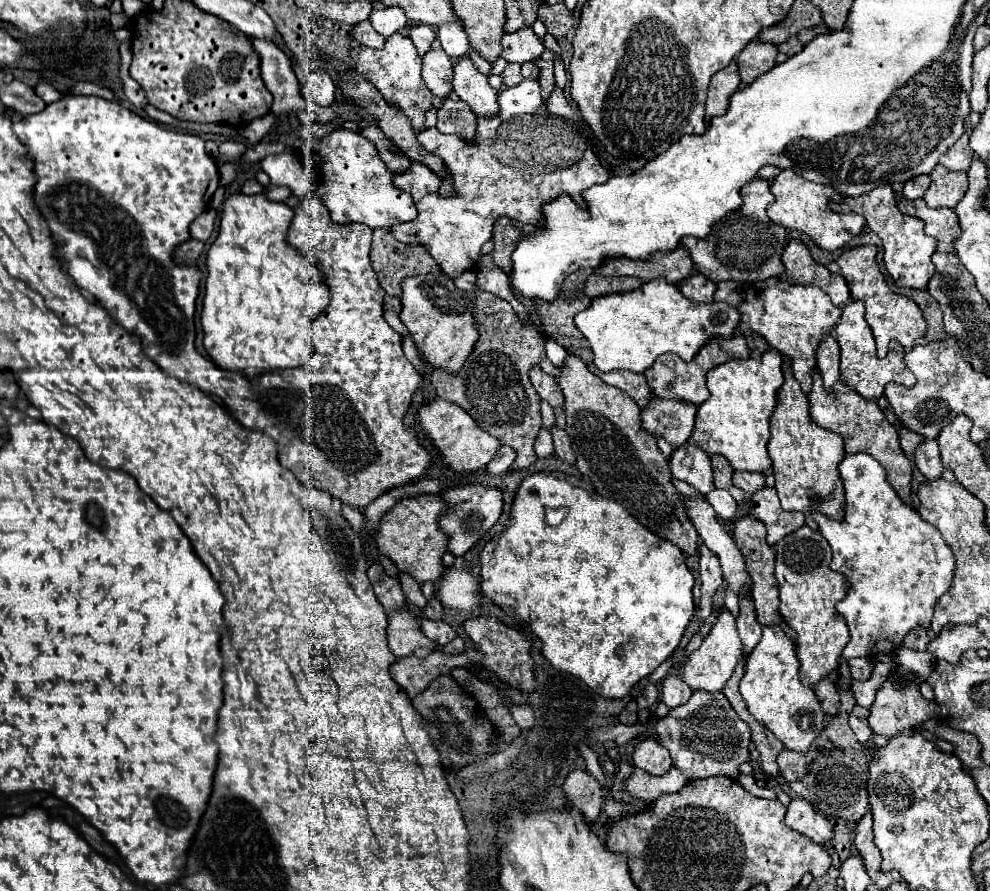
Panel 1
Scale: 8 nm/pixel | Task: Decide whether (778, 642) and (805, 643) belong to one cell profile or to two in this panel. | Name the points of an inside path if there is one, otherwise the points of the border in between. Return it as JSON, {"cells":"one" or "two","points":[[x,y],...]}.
{"cells":"two","points":[[794,639],[796,654],[797,657],[800,659],[799,677],[801,683],[804,684],[804,686],[813,687]]}

